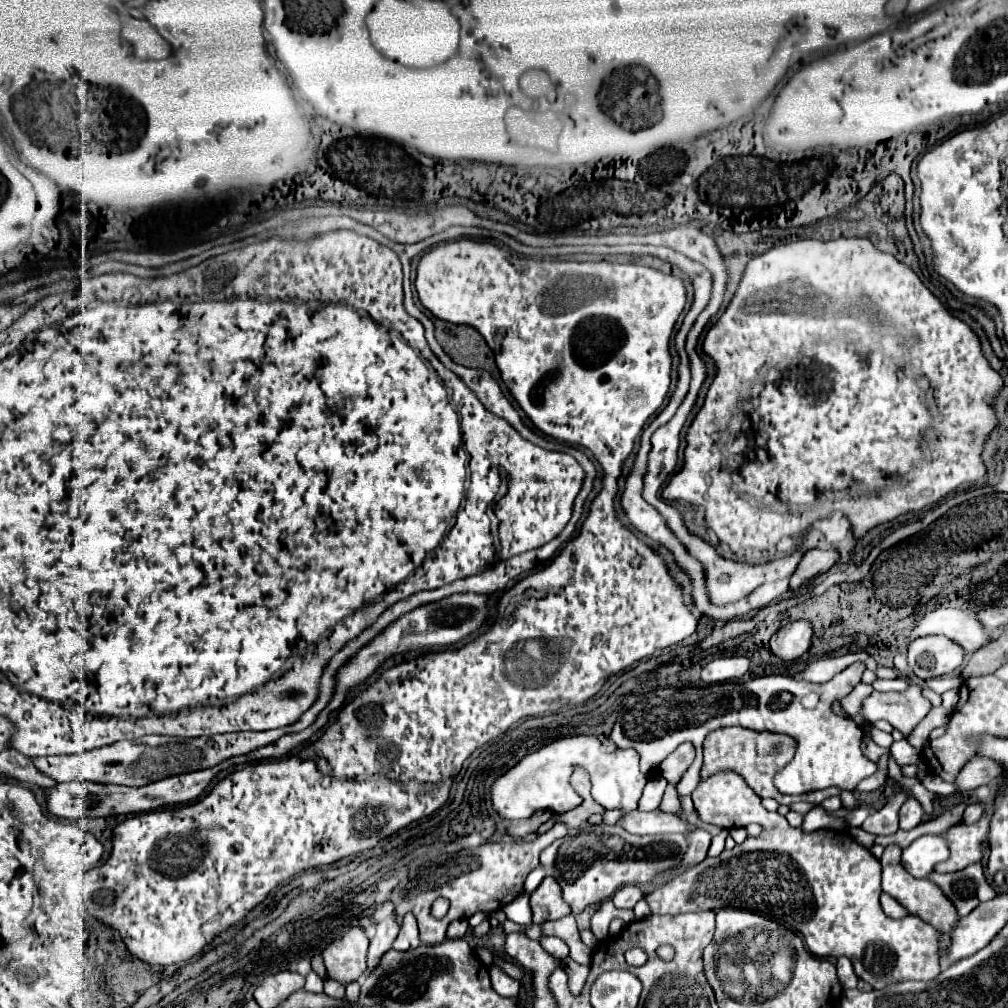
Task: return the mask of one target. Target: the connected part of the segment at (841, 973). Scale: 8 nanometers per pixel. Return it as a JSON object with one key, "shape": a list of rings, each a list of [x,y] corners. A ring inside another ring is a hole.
{"shape":[[[837,957],[837,977],[843,987],[847,989],[857,987],[857,975],[853,973],[853,965],[847,957]]]}

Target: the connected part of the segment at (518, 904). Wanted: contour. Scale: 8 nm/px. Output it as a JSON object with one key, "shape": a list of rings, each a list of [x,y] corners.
{"shape":[[[521,893],[517,899],[513,899],[509,905],[503,907],[507,919],[519,923],[519,925],[525,925],[525,927],[531,927],[533,925],[533,917],[531,917],[531,907],[529,907],[529,895]]]}

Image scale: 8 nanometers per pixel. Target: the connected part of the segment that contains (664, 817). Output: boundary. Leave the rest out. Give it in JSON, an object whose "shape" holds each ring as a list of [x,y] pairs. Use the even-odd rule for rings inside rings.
{"shape":[[[633,809],[625,813],[617,825],[633,835],[665,835],[665,833],[689,831],[689,823],[683,817],[665,813],[661,809],[653,809],[653,811]]]}

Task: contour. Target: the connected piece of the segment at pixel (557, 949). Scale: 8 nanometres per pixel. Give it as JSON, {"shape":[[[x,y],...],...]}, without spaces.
{"shape":[[[543,937],[543,949],[557,959],[565,959],[569,953],[569,947],[565,947],[565,941],[559,937]]]}

